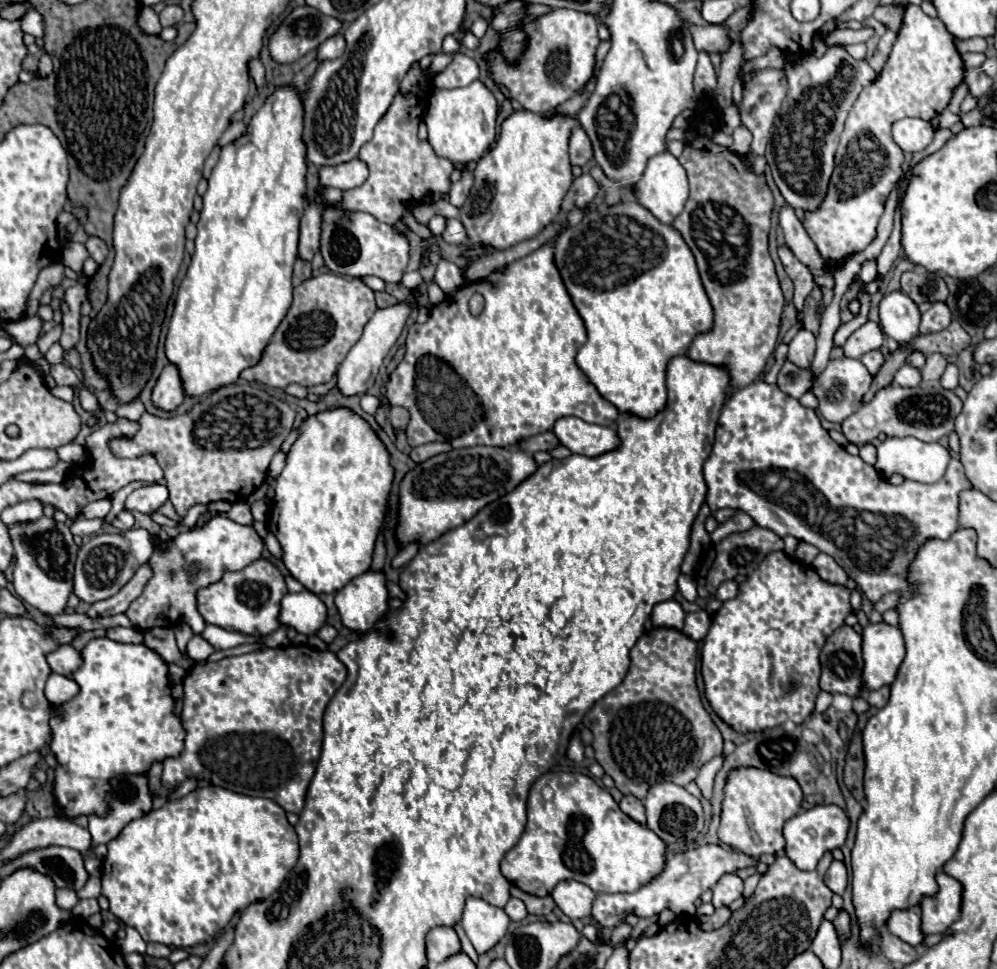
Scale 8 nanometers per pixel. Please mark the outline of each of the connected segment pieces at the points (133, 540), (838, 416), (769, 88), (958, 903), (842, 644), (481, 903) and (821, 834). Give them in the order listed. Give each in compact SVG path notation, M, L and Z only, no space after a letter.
M130 529L114 535L102 533L92 537L78 551L74 571L74 595L90 605L116 595L148 561L148 555L152 555L152 535L144 529Z
M842 357L842 359L830 361L828 367L818 375L816 383L812 385L812 391L814 391L814 395L820 401L818 409L820 409L822 417L826 421L832 421L832 423L842 423L850 415L854 415L860 409L862 397L870 389L870 383L872 383L872 375L870 375L870 371L858 359Z
M760 69L760 75L756 75L748 87L744 87L744 101L740 109L742 125L754 135L750 155L746 157L750 169L754 167L754 159L764 155L776 111L784 99L784 91L786 83L780 69Z
M938 871L938 893L934 897L922 899L922 931L926 935L930 933L942 933L952 923L960 919L962 909L962 883L954 877L946 875L944 871Z
M842 625L836 629L820 653L822 677L820 689L828 693L842 693L850 697L864 695L864 659L862 659L862 635L852 627Z
M468 897L464 915L462 915L462 927L472 941L476 953L490 951L508 931L508 915L484 899Z
M816 805L808 811L798 813L784 825L784 837L786 837L786 855L794 861L794 865L802 871L816 869L818 861L826 851L834 851L844 845L848 833L848 817L846 813L836 805Z

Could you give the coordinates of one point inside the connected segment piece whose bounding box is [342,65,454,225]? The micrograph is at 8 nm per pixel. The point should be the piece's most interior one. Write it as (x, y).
(403, 169)

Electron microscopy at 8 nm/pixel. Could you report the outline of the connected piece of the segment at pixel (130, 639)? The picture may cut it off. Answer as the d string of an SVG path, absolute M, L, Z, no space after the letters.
M112 627L112 629L106 629L106 637L112 639L112 641L120 641L120 643L142 643L144 637L138 629L132 629L132 627Z

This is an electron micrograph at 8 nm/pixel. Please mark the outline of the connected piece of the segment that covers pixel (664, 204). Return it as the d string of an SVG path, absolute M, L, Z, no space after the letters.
M666 151L664 155L654 155L648 161L644 175L640 177L640 183L636 185L636 199L664 225L672 225L672 221L680 215L684 203L688 201L688 179L684 167L678 163L678 159L672 153Z

